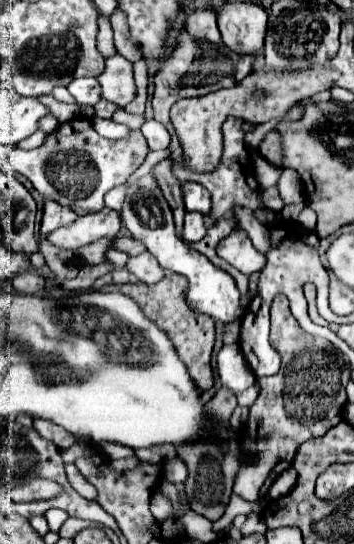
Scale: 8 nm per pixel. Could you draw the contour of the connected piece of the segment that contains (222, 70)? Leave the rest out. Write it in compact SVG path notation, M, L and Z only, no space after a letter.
M181 30L179 34L179 44L173 50L171 56L163 60L161 70L155 74L155 94L153 94L153 110L155 110L155 120L163 122L169 132L173 134L175 130L171 128L169 120L169 108L181 100L181 98L193 98L193 96L205 96L209 92L221 90L221 88L231 88L239 84L253 68L255 56L239 56L235 54L235 60L231 60L231 50L225 44L211 44L211 42L197 42L187 30Z

